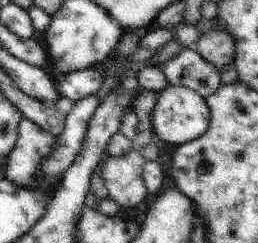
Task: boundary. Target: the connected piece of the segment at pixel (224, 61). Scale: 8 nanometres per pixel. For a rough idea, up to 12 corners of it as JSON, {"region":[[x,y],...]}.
{"region":[[206,31],[194,49],[223,71],[230,68],[236,43],[226,31]]}

